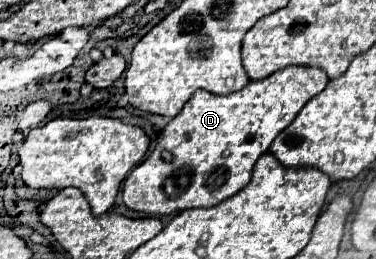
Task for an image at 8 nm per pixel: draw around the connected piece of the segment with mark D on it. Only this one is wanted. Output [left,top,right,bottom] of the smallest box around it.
[122,66,328,214]

